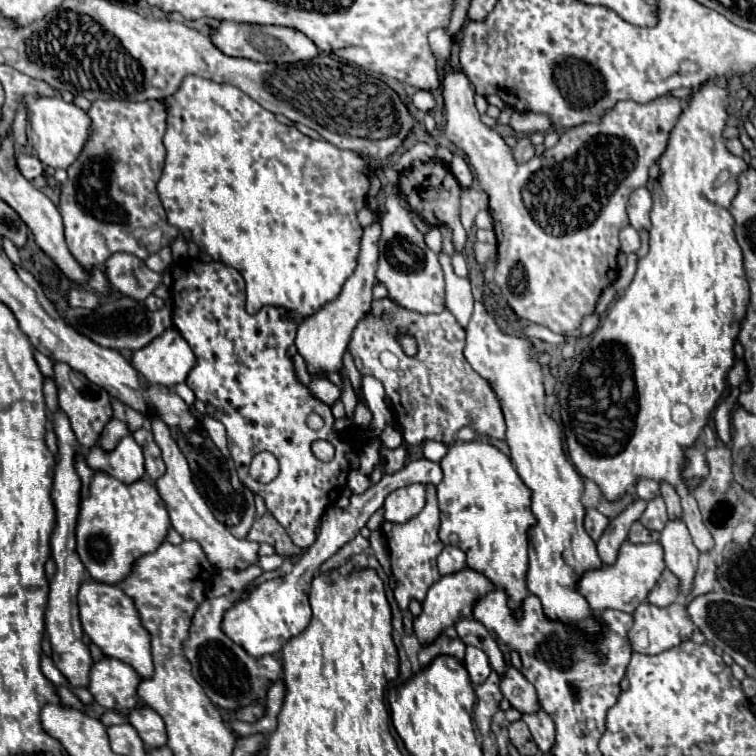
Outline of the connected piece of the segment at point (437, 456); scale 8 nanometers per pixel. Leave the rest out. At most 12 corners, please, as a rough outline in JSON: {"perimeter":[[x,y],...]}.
{"perimeter":[[427,441],[423,455],[439,463],[447,453],[447,445]]}

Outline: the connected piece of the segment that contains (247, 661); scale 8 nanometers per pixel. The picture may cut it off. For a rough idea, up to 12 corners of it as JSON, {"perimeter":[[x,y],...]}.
{"perimeter":[[249,591],[205,599],[183,651],[195,681],[221,709],[263,697],[283,675],[221,631]]}

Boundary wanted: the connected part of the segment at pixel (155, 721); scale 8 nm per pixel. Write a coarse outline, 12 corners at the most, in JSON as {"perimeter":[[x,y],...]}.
{"perimeter":[[149,707],[129,713],[129,723],[149,749],[167,743],[163,719]]}

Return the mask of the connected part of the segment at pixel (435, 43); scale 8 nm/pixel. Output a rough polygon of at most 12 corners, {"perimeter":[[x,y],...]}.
{"perimeter":[[447,29],[429,33],[429,47],[441,63],[451,63]]}

